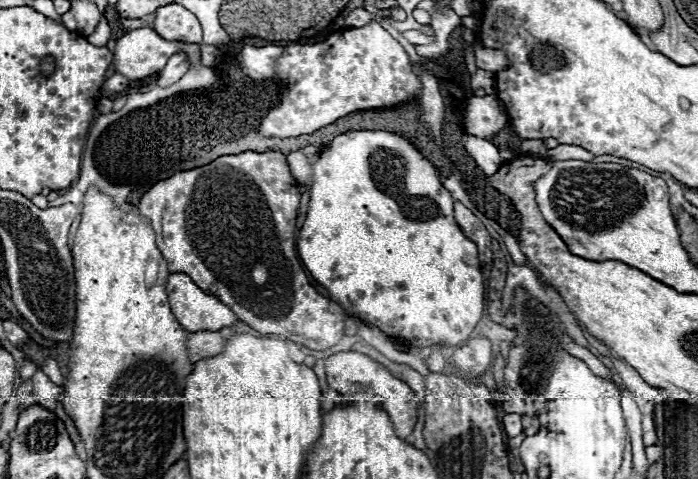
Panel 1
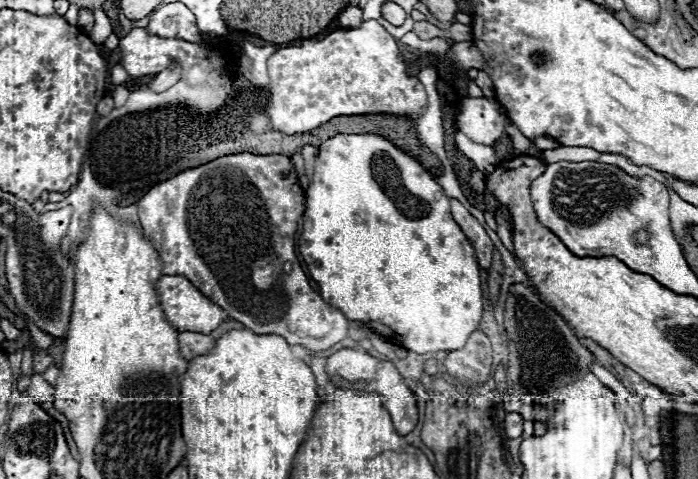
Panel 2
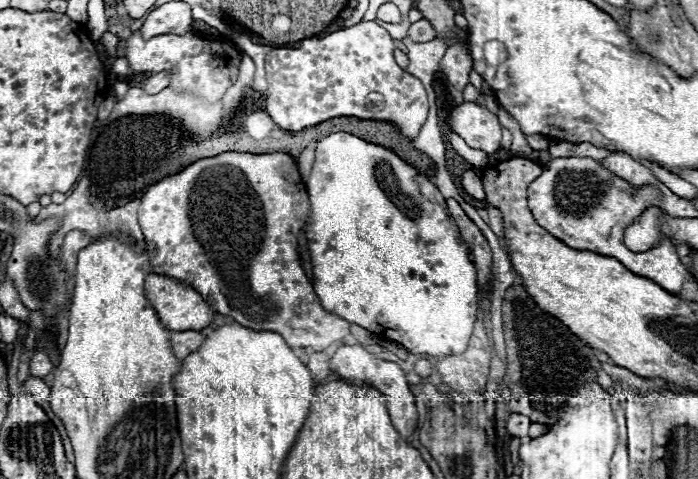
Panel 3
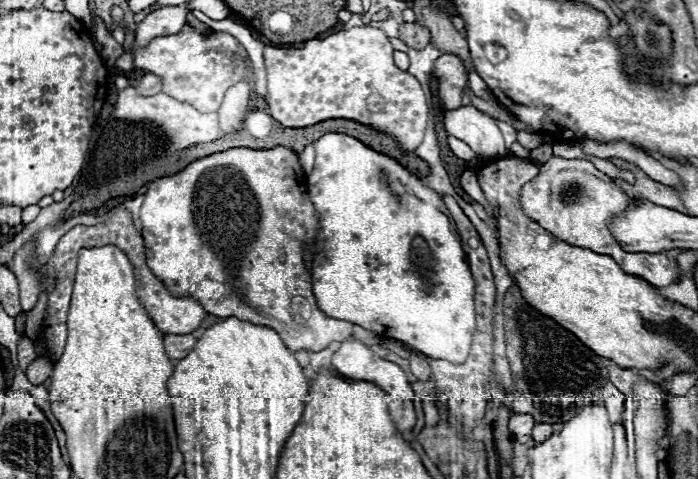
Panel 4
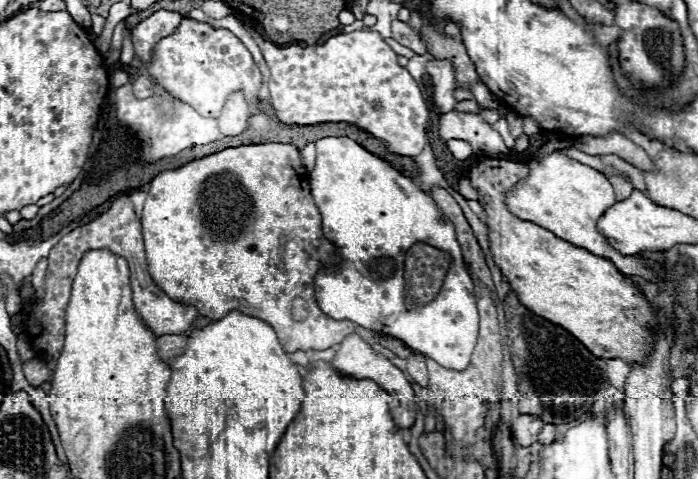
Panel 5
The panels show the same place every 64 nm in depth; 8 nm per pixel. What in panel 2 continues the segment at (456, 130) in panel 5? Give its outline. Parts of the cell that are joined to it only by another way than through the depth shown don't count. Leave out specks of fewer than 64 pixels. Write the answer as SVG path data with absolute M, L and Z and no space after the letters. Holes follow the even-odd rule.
M464 98L456 114L456 126L472 142L494 146L504 134L504 114L492 98Z

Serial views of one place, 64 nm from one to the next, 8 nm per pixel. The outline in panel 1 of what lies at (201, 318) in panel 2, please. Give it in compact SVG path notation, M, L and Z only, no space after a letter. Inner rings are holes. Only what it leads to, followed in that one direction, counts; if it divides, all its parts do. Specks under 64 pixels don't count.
M170 274L166 280L166 294L174 318L188 332L220 330L238 322L216 296L204 294L186 274Z

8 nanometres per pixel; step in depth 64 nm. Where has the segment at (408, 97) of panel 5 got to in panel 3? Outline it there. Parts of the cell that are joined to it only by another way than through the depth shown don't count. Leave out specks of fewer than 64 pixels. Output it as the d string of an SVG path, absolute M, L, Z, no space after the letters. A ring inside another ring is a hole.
M360 22L350 28L332 32L326 38L306 38L302 40L300 48L274 48L266 54L266 74L268 74L266 112L280 128L290 132L316 126L328 118L338 118L338 116L384 120L398 126L402 136L414 142L428 116L428 98L422 82L394 62L392 56L394 48L396 46L390 34L376 22Z

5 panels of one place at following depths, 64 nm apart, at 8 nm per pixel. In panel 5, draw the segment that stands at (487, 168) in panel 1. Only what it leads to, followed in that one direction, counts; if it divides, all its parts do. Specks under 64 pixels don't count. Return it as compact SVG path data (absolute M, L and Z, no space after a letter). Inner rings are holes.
M452 138L452 140L446 142L446 146L448 146L448 150L452 152L452 156L454 156L456 160L466 160L466 158L472 156L472 148L470 148L470 144L464 142L464 140Z

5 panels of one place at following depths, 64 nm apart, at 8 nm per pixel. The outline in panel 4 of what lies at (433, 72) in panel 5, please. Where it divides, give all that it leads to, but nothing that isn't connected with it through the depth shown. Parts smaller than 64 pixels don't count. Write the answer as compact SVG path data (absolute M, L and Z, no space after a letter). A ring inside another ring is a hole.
M442 54L434 62L434 76L438 80L438 98L444 104L444 108L460 108L460 92L468 82L462 60L454 54Z

